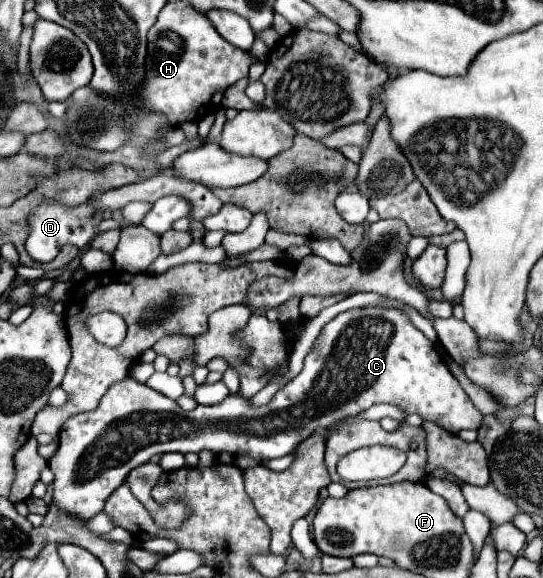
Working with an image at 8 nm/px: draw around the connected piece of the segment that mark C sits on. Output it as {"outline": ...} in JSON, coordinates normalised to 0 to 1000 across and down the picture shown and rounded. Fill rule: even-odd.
{"outline":[[[674,529],[630,540],[593,567],[582,595],[589,595],[589,616],[564,616],[556,644],[523,671],[516,671],[490,702],[468,702],[457,689],[442,682],[424,682],[405,699],[361,702],[354,713],[339,713],[320,692],[273,671],[269,664],[250,661],[239,651],[232,651],[225,661],[206,664],[206,671],[199,671],[199,678],[188,685],[177,709],[129,723],[110,744],[107,775],[88,796],[88,806],[99,817],[103,875],[122,886],[133,882],[133,889],[162,900],[192,879],[203,851],[228,834],[232,817],[239,817],[254,803],[273,799],[280,789],[306,782],[346,785],[339,779],[387,779],[394,785],[453,785],[471,799],[519,792],[575,747],[597,744],[637,720],[656,720],[678,709],[685,699],[703,696],[737,706],[744,716],[770,716],[777,727],[799,730],[832,751],[843,751],[847,744],[880,744],[888,734],[888,713],[877,713],[858,678],[847,671],[843,657],[814,626],[799,595],[792,588],[785,595],[785,581],[770,567],[762,567],[755,554],[737,543],[737,536]]]}

